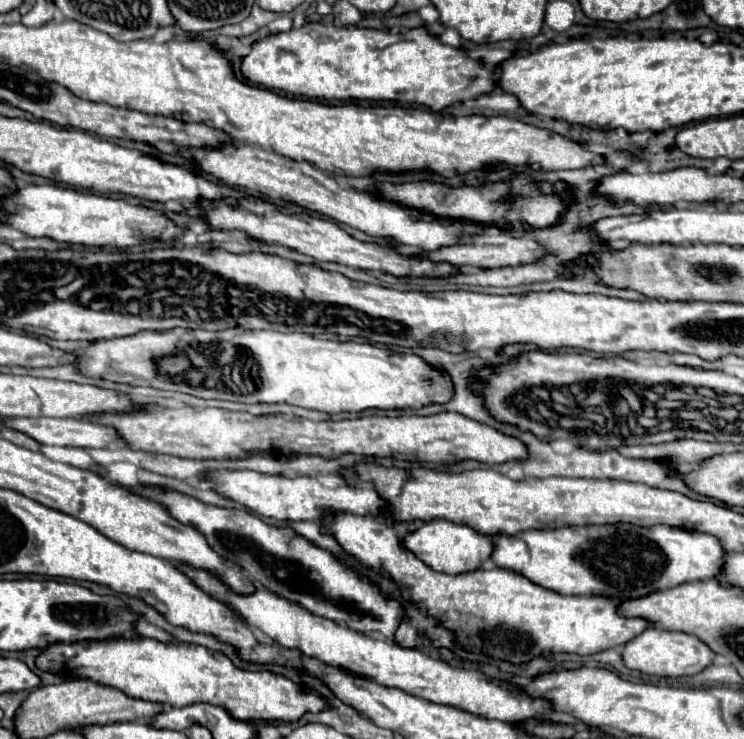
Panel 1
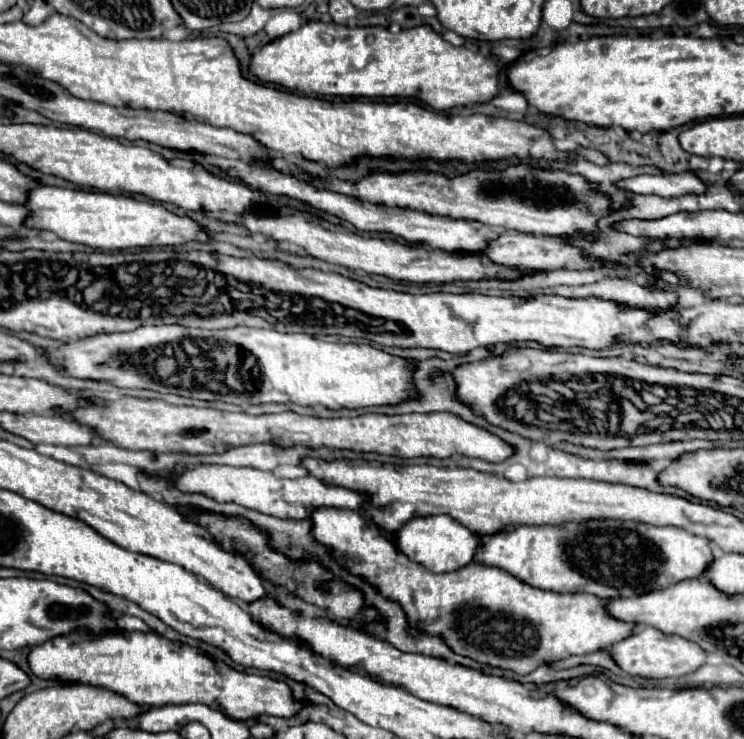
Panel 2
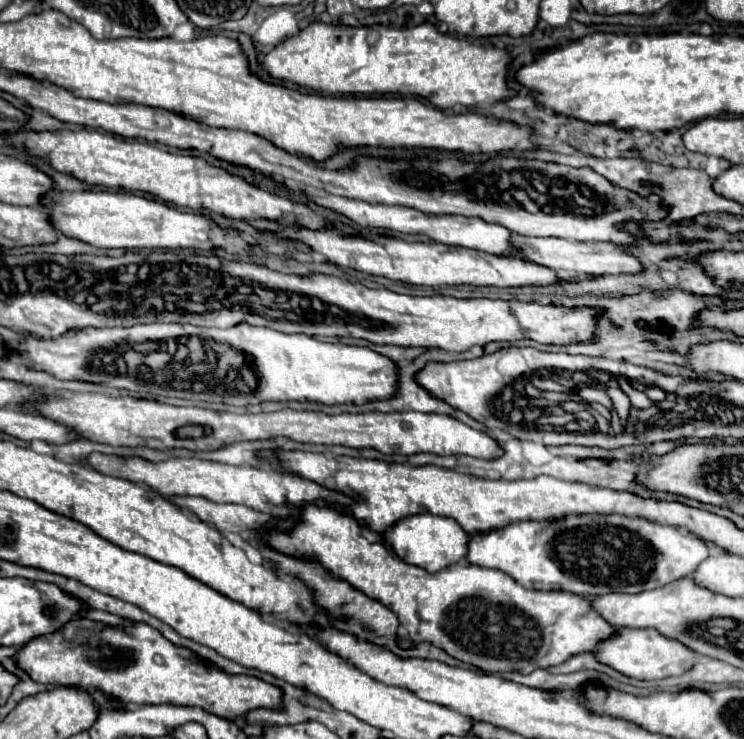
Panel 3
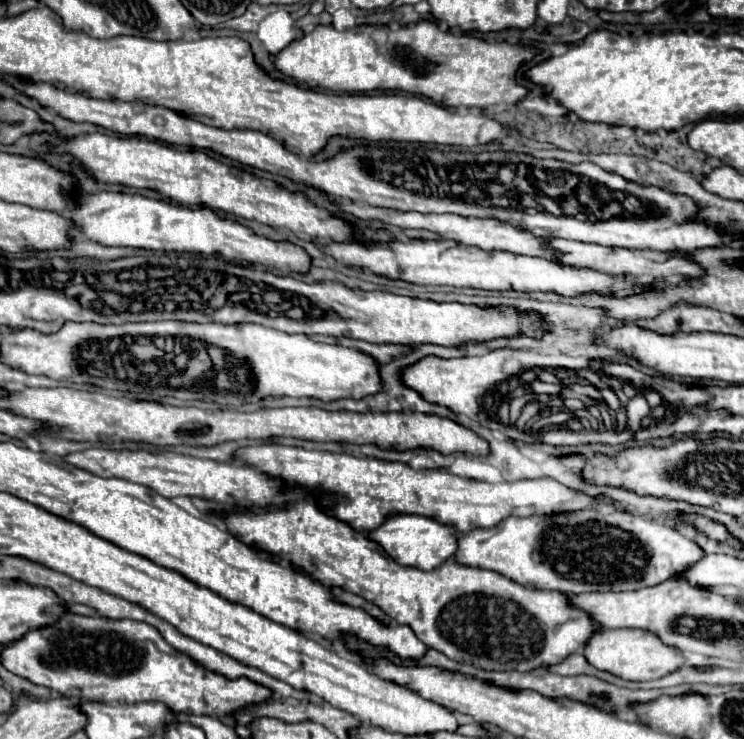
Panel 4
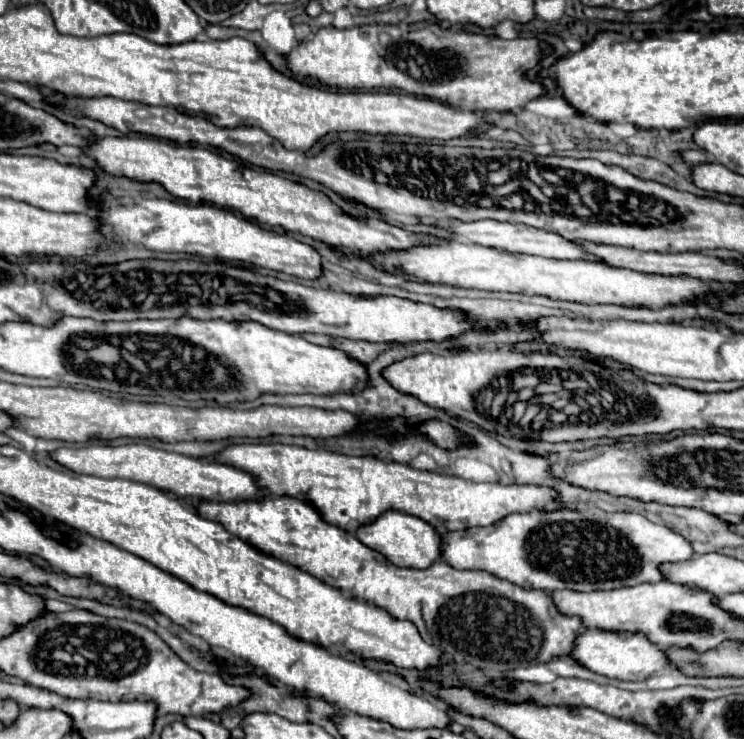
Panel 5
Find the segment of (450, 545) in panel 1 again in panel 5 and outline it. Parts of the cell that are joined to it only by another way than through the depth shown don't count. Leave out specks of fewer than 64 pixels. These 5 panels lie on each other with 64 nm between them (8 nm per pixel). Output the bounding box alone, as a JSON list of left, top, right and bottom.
[356,510,442,568]

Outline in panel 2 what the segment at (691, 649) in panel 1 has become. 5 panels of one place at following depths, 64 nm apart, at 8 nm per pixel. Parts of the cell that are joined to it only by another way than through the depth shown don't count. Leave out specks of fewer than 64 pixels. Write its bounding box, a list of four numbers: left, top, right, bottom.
[610,626,706,678]

